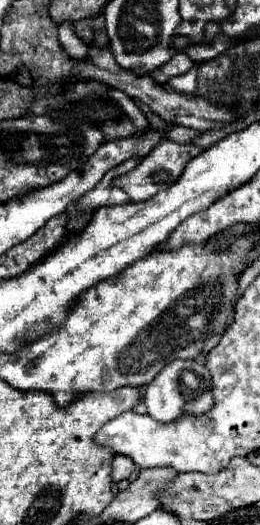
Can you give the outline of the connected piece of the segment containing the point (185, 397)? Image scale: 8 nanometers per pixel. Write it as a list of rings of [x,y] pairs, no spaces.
[[[174,359],[146,387],[148,415],[160,423],[178,421],[182,415],[204,415],[214,407],[212,375],[198,359]]]

